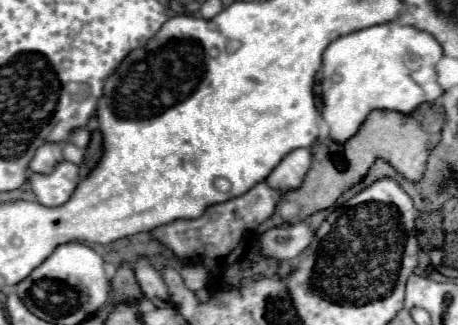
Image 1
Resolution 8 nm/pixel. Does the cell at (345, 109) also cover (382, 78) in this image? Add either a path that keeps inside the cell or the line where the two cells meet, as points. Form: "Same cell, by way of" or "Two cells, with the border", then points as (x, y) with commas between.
Same cell, by way of (359, 92)

